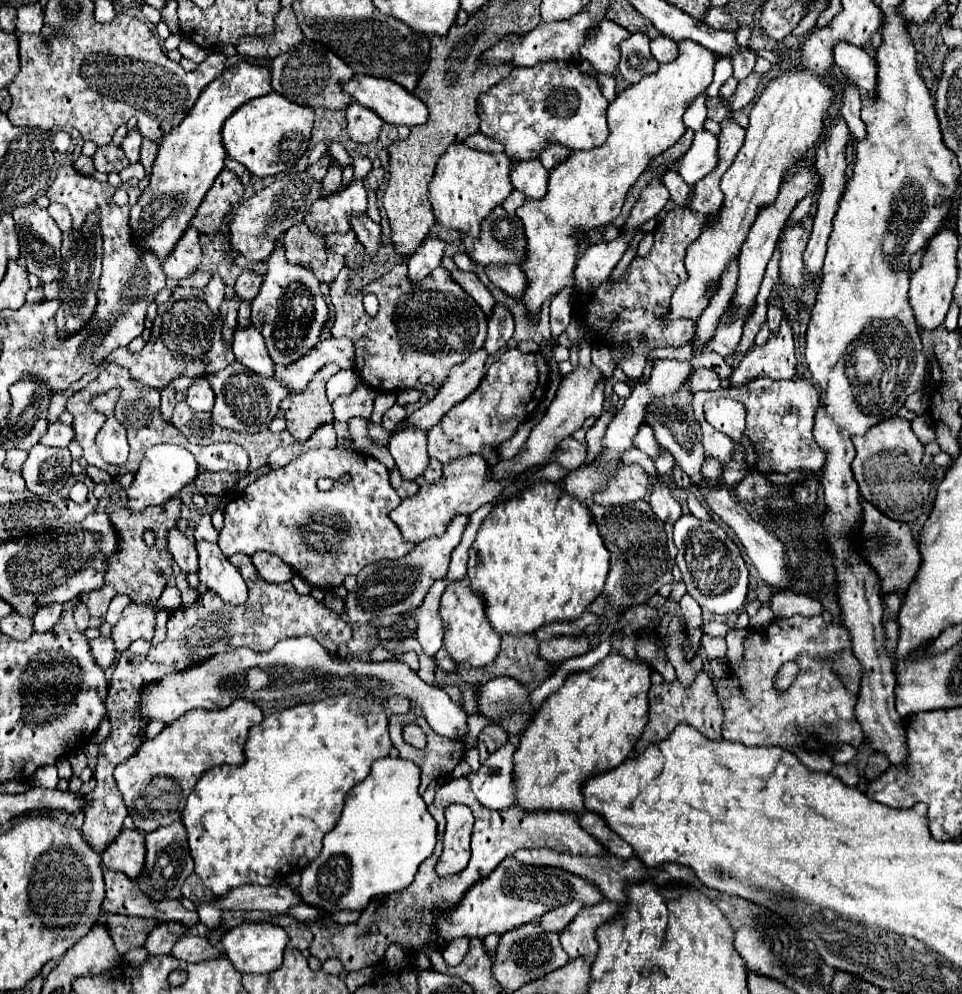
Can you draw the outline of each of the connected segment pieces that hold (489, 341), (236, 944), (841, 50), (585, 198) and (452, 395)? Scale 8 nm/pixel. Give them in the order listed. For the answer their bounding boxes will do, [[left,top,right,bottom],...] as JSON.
[[484,305,514,355],[220,923,288,975],[834,43,876,97],[516,43,716,315],[404,348,485,431]]

